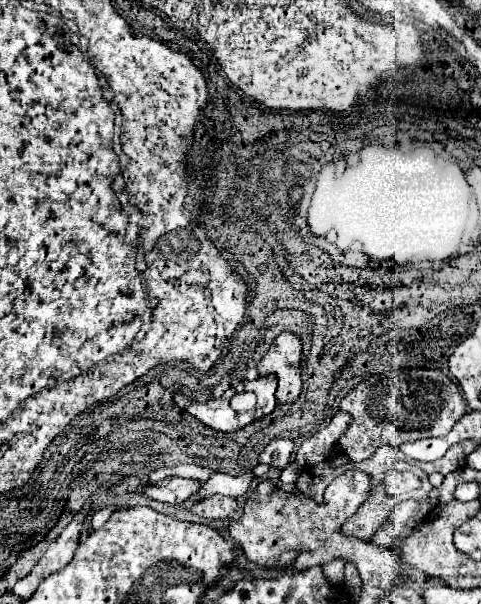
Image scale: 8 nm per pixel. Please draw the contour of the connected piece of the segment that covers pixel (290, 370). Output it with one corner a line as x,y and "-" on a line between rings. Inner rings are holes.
283,332
279,338
275,338
275,342
271,344
269,352
261,358
261,366
259,368
259,376
277,376
277,392
275,398
279,404
291,404
299,398
301,392
301,370
299,370
299,362
301,362
301,340
291,334
291,332

